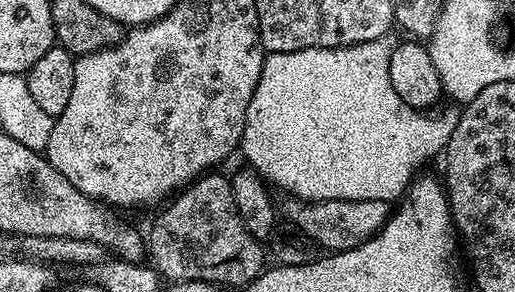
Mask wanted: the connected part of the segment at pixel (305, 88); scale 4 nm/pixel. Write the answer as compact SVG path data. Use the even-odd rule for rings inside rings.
M383 38L372 42L360 42L347 48L309 48L295 52L271 52L260 70L260 82L256 82L256 90L248 102L248 110L244 118L244 134L240 145L241 155L246 155L245 163L253 168L263 180L269 182L275 189L283 188L290 192L291 197L305 200L381 200L383 198L398 198L409 189L412 179L425 160L445 149L448 138L452 138L452 130L456 130L459 109L442 108L423 110L408 106L396 90L392 90L392 78L388 78L388 58L390 57L391 41Z

